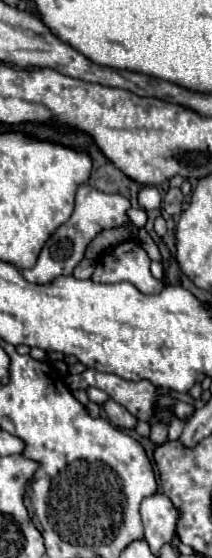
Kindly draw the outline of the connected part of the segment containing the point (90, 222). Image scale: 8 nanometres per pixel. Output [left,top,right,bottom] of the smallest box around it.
[23,185,137,283]

